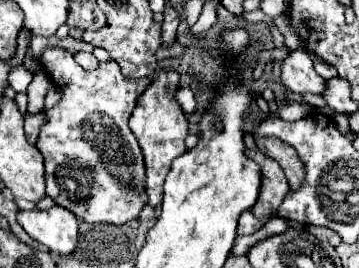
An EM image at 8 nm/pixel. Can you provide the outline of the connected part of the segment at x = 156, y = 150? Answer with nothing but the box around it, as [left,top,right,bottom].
[130,69,188,205]

